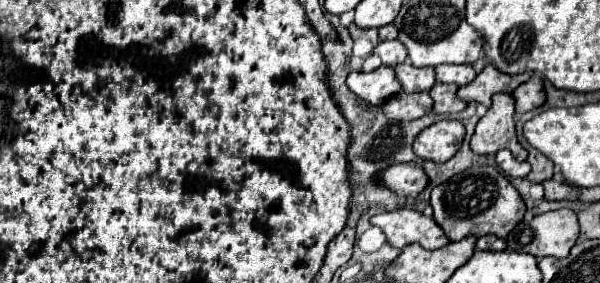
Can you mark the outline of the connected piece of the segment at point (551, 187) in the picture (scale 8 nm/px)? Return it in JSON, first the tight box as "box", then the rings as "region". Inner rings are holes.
{"box":[542,179,580,201],"region":[[[554,179],[542,183],[544,185],[544,197],[548,201],[560,201],[560,199],[578,199],[580,189],[578,187],[568,187],[566,183],[556,183]]]}

